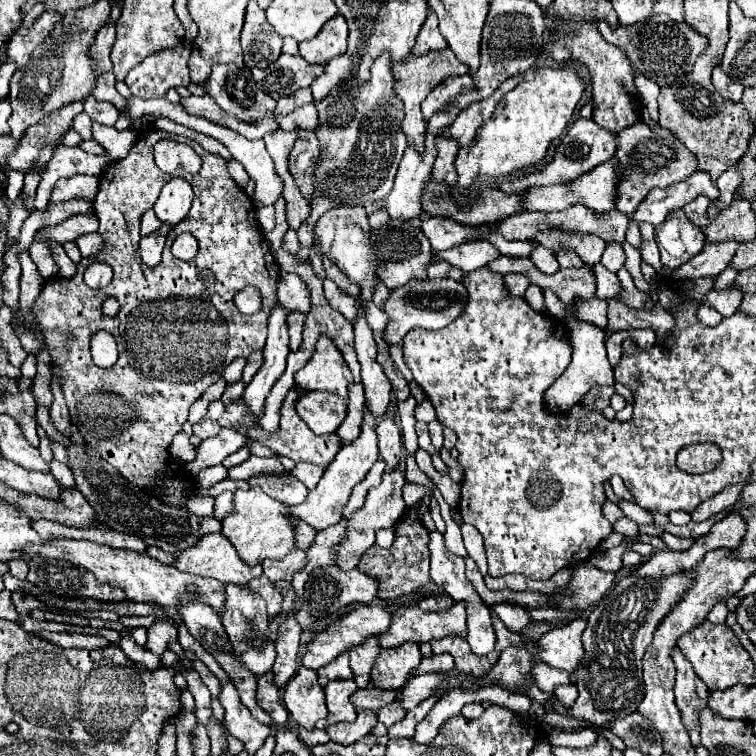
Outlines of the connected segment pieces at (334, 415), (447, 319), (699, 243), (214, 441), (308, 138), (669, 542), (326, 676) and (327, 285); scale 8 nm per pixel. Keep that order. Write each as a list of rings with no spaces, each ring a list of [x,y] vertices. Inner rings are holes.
[[[303,392],[295,410],[315,434],[331,434],[345,420],[347,398],[327,392]]]
[[[417,280],[415,284],[411,282],[409,286],[393,290],[383,308],[385,314],[389,316],[385,340],[389,344],[399,344],[411,328],[427,328],[427,330],[445,328],[447,324],[459,318],[465,306],[467,306],[467,290],[463,288],[461,282],[455,280],[427,280],[427,282]]]
[[[675,210],[673,216],[669,214],[667,220],[655,228],[655,238],[661,252],[661,262],[667,268],[679,268],[681,264],[697,256],[705,246],[701,228],[693,226],[683,210]]]
[[[223,428],[215,438],[207,438],[197,448],[197,458],[187,464],[189,474],[195,478],[201,468],[221,464],[229,454],[237,452],[241,446],[249,444],[249,436],[239,432],[239,428]]]
[[[299,130],[299,136],[297,136],[297,140],[291,148],[291,156],[287,160],[289,160],[289,172],[305,198],[311,198],[311,194],[313,194],[311,174],[313,174],[313,166],[317,162],[317,154],[319,154],[319,142],[315,138],[315,132]]]
[[[663,532],[659,538],[665,542],[665,546],[667,546],[669,550],[687,550],[687,548],[691,548],[691,544],[693,544],[693,540],[677,538],[677,536],[669,534],[669,532]]]
[[[347,652],[339,654],[331,664],[319,668],[317,674],[319,674],[319,684],[321,684],[321,686],[325,686],[325,684],[331,682],[331,680],[353,680]]]
[[[325,280],[323,282],[323,288],[325,288],[325,298],[327,302],[337,310],[341,312],[349,322],[353,322],[357,318],[357,300],[351,298],[351,296],[343,296],[341,290],[331,282],[331,280]]]

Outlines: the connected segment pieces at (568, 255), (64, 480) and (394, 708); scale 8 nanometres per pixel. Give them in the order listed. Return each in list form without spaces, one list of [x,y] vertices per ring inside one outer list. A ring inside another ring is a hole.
[[[559,252],[557,260],[559,260],[561,266],[569,266],[569,268],[573,268],[573,266],[575,266],[575,268],[581,268],[581,266],[585,266],[575,252]]]
[[[53,459],[49,464],[49,467],[51,470],[50,473],[61,484],[61,486],[63,486],[63,488],[76,488],[73,474],[65,464]]]
[[[399,698],[395,700],[395,704],[385,706],[385,708],[379,708],[379,710],[377,710],[377,718],[379,718],[379,722],[383,722],[385,726],[391,726],[391,724],[399,722],[405,714],[407,714],[407,712],[405,712],[405,708],[401,708]]]

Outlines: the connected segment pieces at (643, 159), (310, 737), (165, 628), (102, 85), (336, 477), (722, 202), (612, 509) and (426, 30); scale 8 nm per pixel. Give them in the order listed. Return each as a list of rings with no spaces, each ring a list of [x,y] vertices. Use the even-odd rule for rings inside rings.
[[[637,122],[619,132],[619,148],[617,148],[619,188],[615,208],[627,210],[627,214],[631,214],[651,188],[667,188],[675,182],[689,178],[695,170],[697,170],[695,154],[689,152],[669,130],[665,128],[651,130],[647,124]]]
[[[299,728],[299,738],[309,746],[309,748],[313,748],[313,746],[317,746],[317,744],[321,744],[321,742],[329,742],[329,736],[327,736],[327,732],[325,730],[313,730],[313,732],[309,732],[309,730],[305,730],[305,728]]]
[[[155,622],[149,630],[149,638],[145,648],[149,648],[155,654],[163,654],[167,652],[167,644],[169,642],[177,642],[177,628],[169,622]]]
[[[107,72],[103,76],[99,76],[93,92],[91,92],[95,98],[99,100],[105,100],[105,102],[111,102],[119,112],[127,112],[127,100],[117,92],[115,88],[115,78],[113,78],[113,72]]]
[[[363,422],[359,438],[353,440],[351,444],[343,444],[341,446],[341,450],[337,452],[335,460],[325,468],[325,474],[319,480],[319,484],[313,490],[309,490],[309,496],[305,498],[303,504],[291,506],[291,514],[297,516],[299,520],[307,522],[315,530],[323,530],[323,528],[327,528],[331,524],[337,524],[341,520],[341,516],[343,516],[341,512],[343,512],[343,506],[347,504],[347,500],[351,496],[353,486],[359,484],[367,476],[369,468],[375,464],[377,458],[379,458],[379,448],[377,448],[375,428]]]
[[[731,168],[731,170],[727,170],[727,172],[723,172],[721,176],[719,176],[719,180],[715,182],[715,186],[719,188],[719,198],[715,200],[715,206],[717,206],[717,210],[723,210],[723,208],[727,208],[727,204],[731,204],[731,200],[733,200],[733,190],[739,186],[739,174],[737,174],[737,168]]]
[[[605,500],[605,504],[603,504],[603,514],[605,514],[605,518],[607,518],[611,524],[617,522],[617,520],[623,516],[621,508],[619,508],[617,504],[613,504],[611,500]]]
[[[427,12],[427,20],[417,36],[417,44],[413,46],[413,54],[415,56],[425,56],[427,52],[437,52],[437,50],[443,50],[447,46],[443,34],[439,32],[437,28],[437,16],[435,12]]]

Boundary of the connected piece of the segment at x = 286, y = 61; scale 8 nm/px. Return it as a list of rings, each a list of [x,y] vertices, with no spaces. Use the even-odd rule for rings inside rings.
[[[281,54],[269,68],[255,68],[255,80],[263,86],[263,90],[279,100],[283,96],[293,94],[299,88],[309,88],[311,82],[323,72],[321,64],[307,64],[301,56]]]

